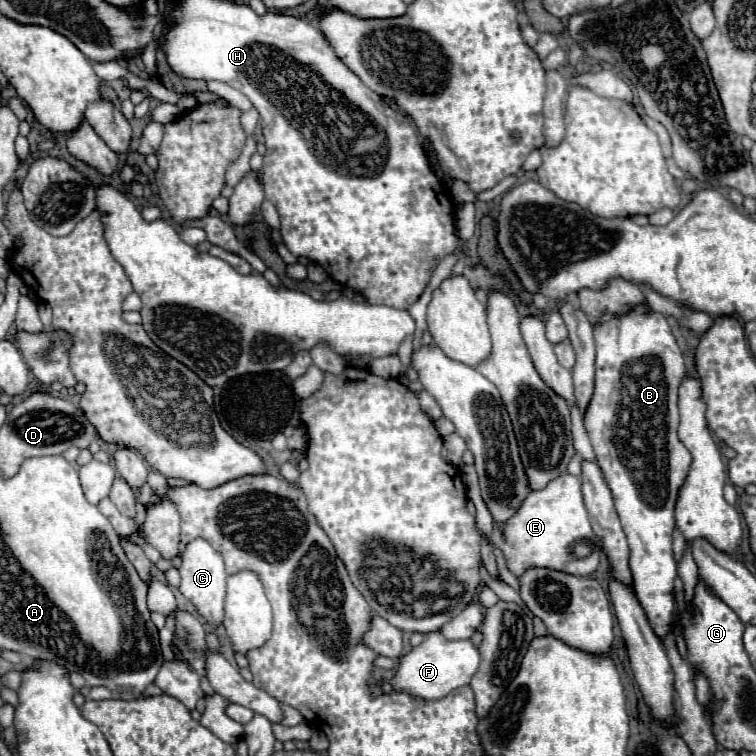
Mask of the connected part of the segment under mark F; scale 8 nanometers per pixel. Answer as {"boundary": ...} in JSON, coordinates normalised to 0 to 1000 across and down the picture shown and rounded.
{"boundary":[[[571,836],[561,844],[556,854],[548,854],[526,873],[526,886],[519,899],[508,899],[500,907],[505,907],[508,918],[540,915],[561,926],[579,926],[587,923],[593,915],[616,907],[632,881],[635,862],[622,847],[590,847],[587,841],[582,841],[582,836]]]}

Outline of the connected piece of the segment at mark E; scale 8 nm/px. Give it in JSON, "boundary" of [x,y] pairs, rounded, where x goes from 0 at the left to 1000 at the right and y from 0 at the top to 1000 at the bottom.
{"boundary":[[[754,627],[738,630],[720,648],[701,651],[667,696],[653,693],[649,712],[669,738],[672,754],[683,762],[698,751],[730,751],[759,762],[778,762],[791,751],[796,728],[775,683],[767,632]]]}

